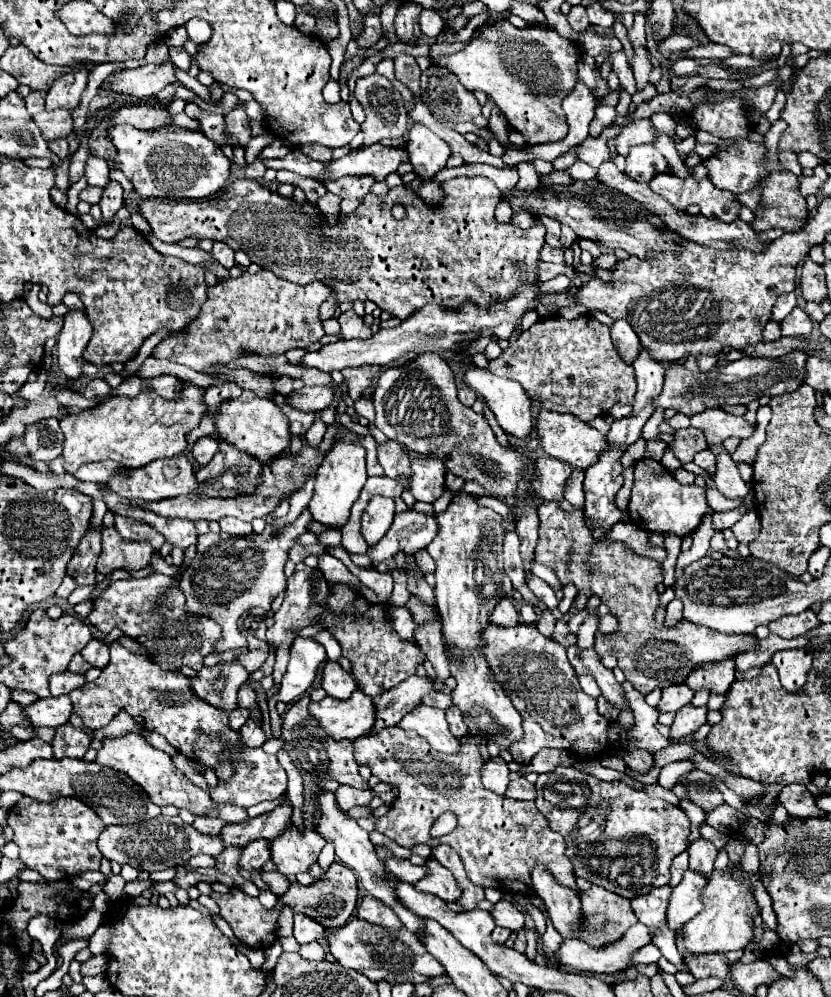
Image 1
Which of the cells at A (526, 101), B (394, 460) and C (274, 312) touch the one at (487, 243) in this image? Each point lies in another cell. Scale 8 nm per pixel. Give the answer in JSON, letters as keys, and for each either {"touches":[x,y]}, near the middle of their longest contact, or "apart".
{"A":"apart","B":"apart","C":{"touches":[303,285]}}

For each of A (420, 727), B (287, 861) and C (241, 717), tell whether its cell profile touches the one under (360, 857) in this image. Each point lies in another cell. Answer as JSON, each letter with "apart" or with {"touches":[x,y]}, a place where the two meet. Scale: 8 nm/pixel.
{"A":"apart","B":{"touches":[319,834]},"C":"apart"}

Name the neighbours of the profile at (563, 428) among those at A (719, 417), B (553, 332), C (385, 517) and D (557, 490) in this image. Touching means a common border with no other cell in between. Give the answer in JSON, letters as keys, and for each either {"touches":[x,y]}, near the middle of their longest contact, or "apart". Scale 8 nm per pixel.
{"A":"apart","B":{"touches":[565,413]},"C":"apart","D":{"touches":[559,460]}}

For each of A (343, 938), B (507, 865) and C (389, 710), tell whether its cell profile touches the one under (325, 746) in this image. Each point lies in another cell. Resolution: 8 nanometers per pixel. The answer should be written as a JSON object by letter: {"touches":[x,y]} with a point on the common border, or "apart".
{"A":"apart","B":{"touches":[354,754]},"C":"apart"}

